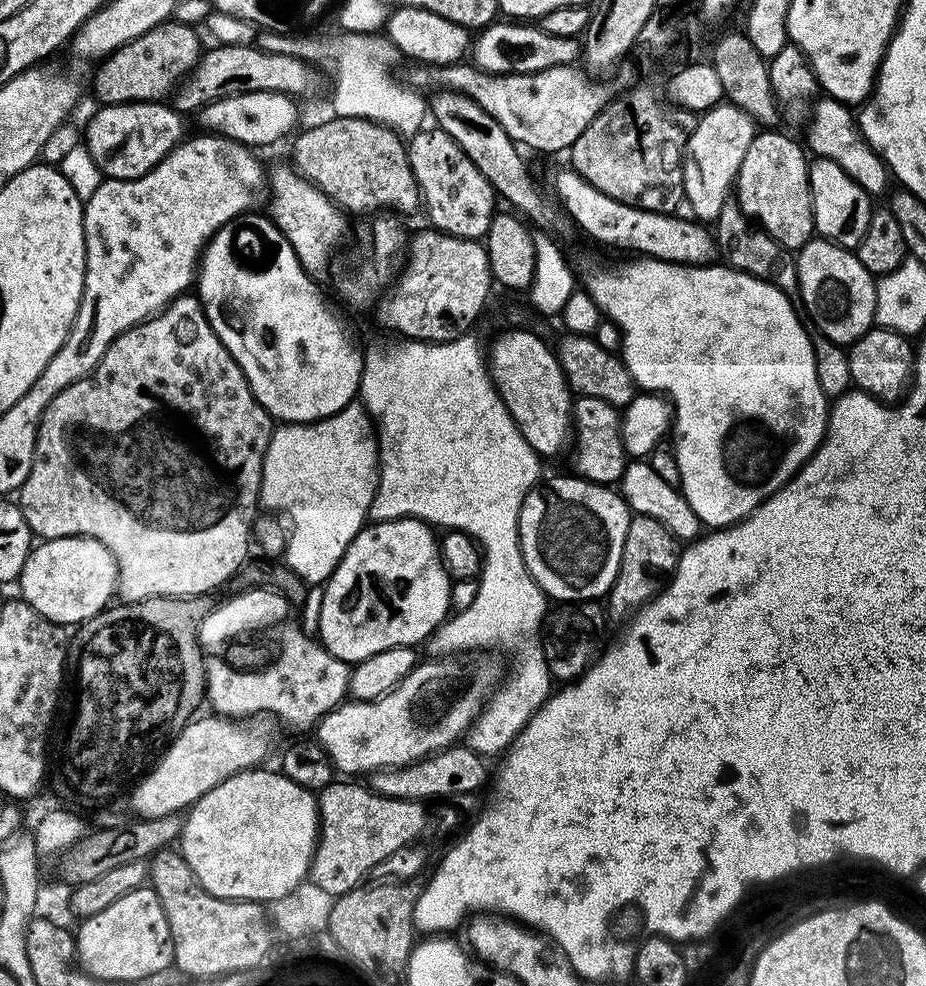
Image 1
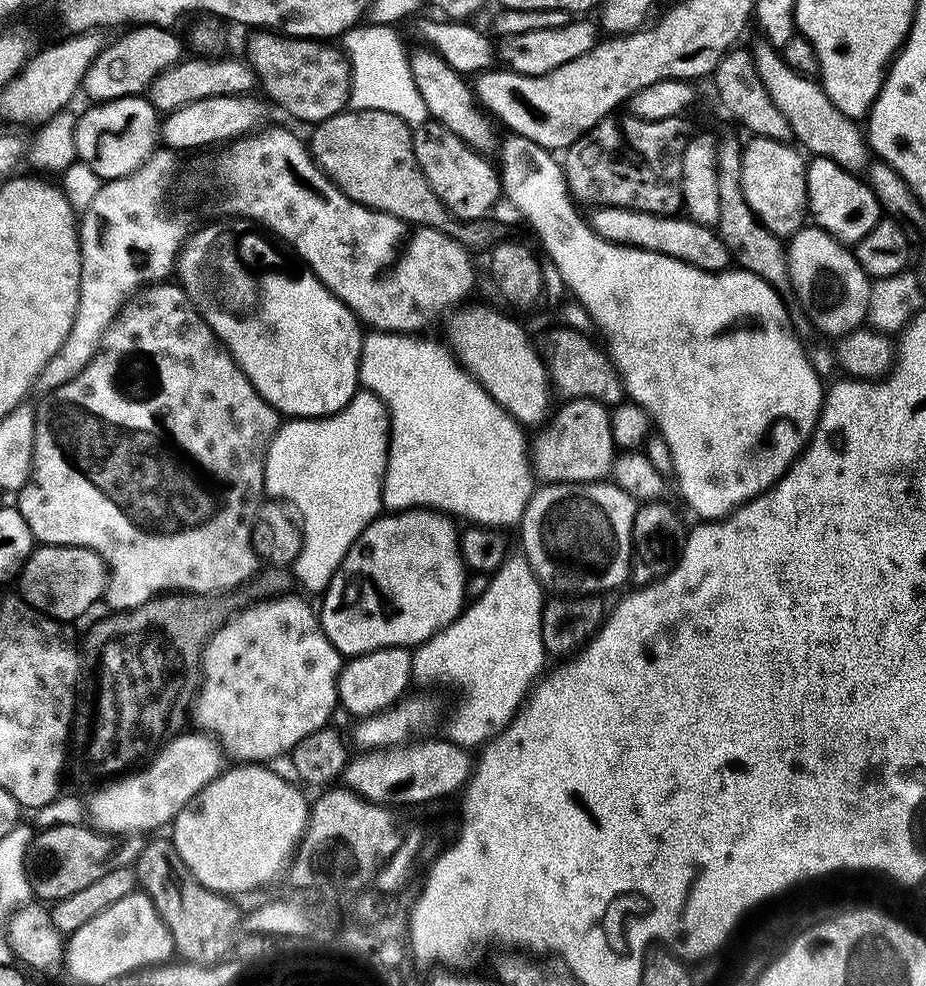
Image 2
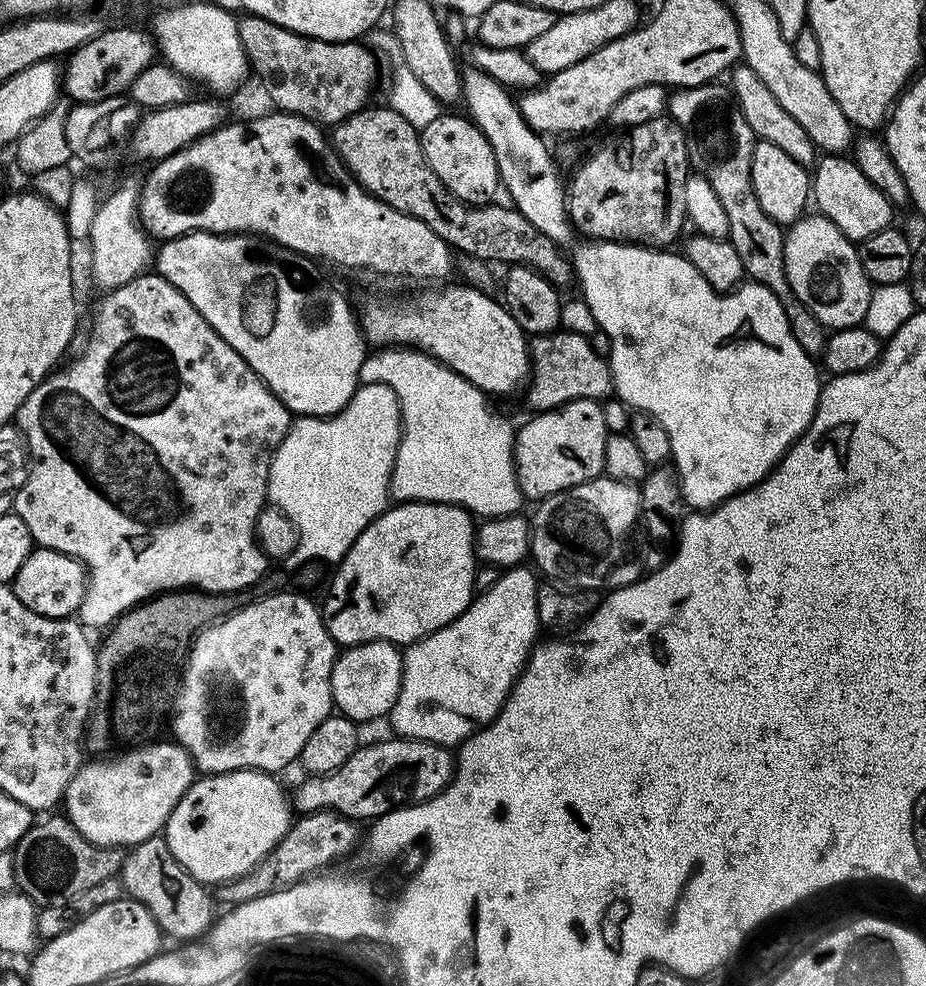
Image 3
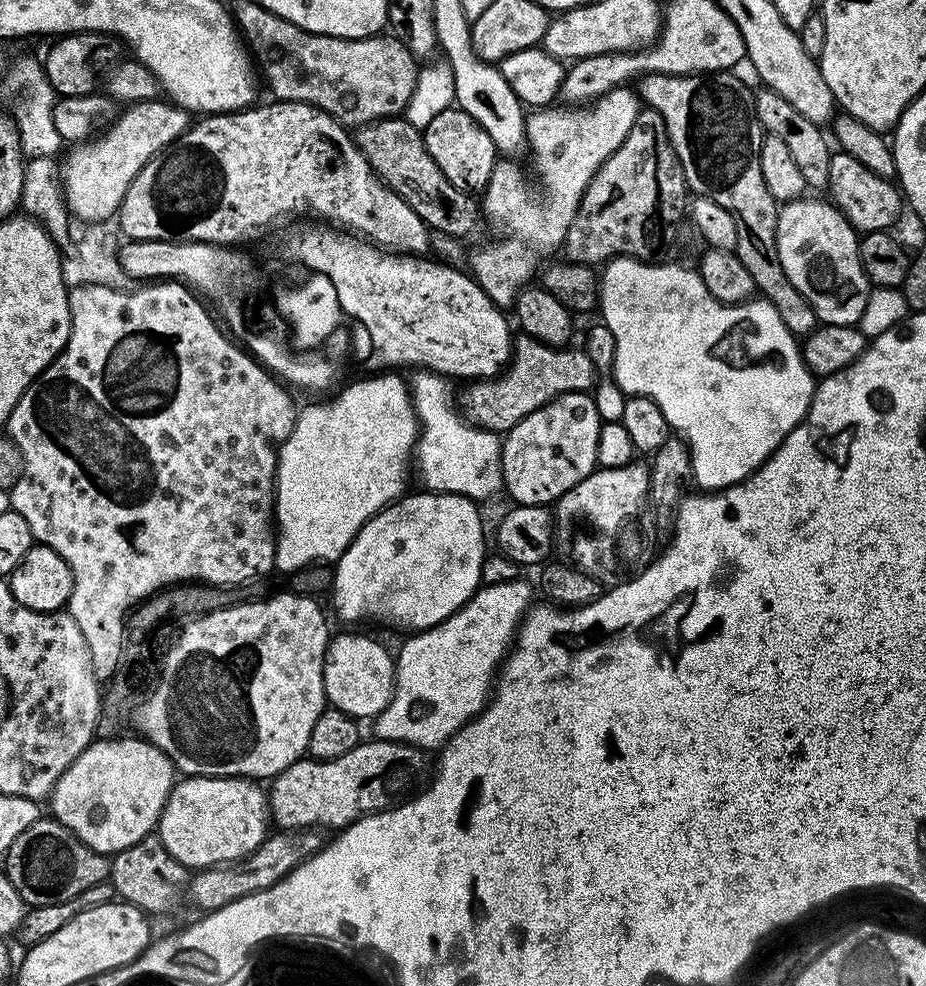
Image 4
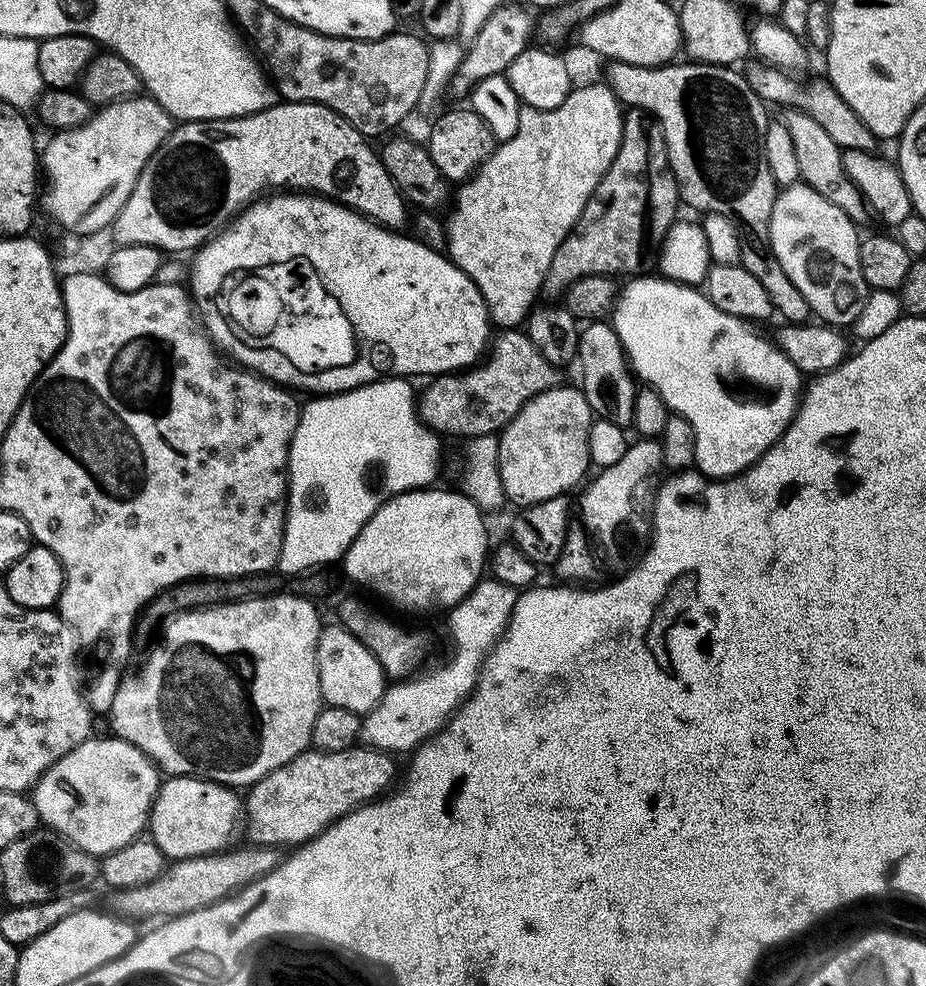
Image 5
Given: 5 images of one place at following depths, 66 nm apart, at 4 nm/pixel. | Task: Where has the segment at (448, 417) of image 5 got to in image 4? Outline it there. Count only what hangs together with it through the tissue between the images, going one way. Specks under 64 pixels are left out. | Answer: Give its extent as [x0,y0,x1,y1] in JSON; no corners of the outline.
[458,334,598,432]

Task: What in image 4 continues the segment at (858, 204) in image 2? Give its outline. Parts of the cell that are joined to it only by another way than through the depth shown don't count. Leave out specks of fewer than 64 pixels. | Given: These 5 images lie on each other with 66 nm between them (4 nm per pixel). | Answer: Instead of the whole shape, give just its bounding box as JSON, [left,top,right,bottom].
[826,150,906,234]

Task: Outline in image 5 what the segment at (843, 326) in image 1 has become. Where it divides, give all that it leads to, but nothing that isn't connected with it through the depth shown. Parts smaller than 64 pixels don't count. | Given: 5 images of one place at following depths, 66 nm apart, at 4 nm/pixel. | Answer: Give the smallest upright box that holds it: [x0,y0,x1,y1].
[770,182,870,326]

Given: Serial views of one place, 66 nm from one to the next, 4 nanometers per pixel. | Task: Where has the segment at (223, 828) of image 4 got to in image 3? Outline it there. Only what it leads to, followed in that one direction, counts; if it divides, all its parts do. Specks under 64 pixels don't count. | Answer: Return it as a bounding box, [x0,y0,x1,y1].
[162,768,294,886]

